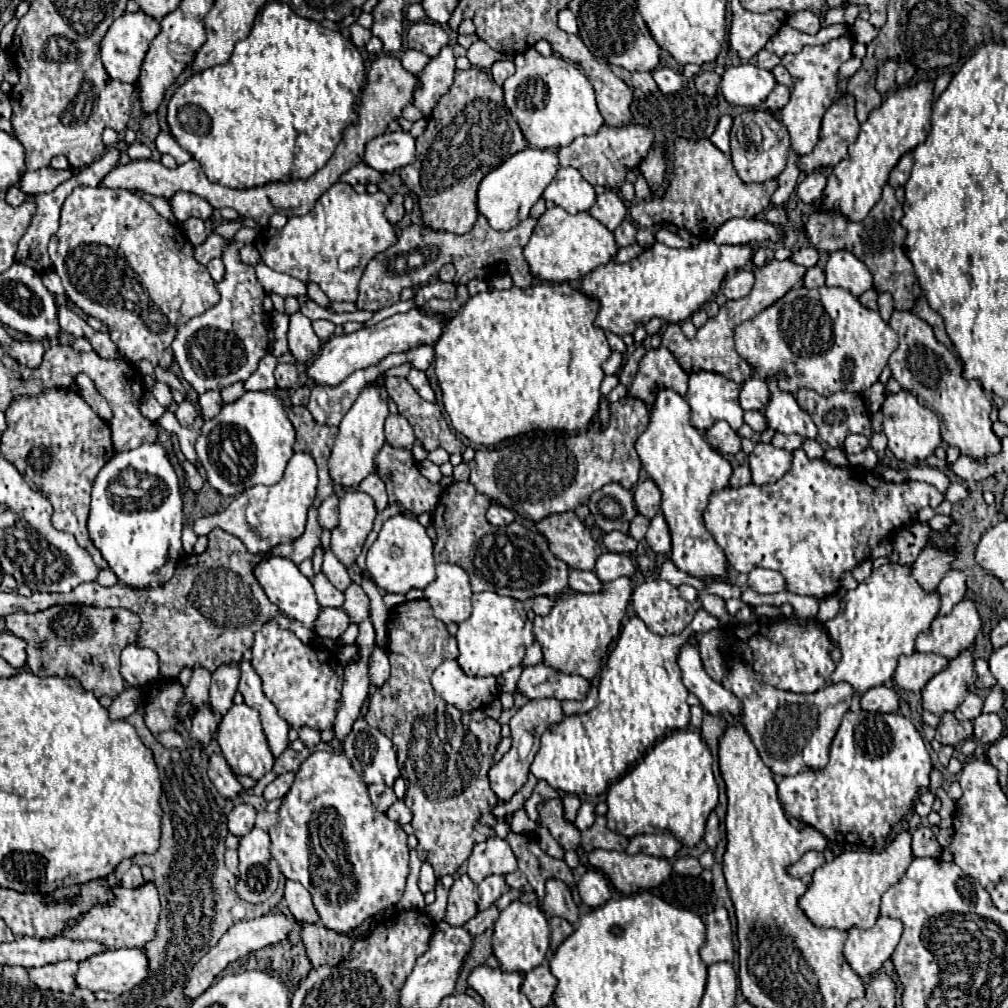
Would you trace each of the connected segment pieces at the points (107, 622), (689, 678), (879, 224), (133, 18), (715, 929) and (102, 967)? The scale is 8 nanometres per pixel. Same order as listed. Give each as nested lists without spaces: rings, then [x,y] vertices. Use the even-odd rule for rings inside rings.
[[[51,606],[35,614],[9,614],[7,630],[27,640],[27,666],[35,676],[73,676],[97,698],[107,694],[117,698],[125,690],[119,672],[119,654],[123,644],[137,638],[141,620],[127,608],[93,608],[93,606]]]
[[[685,642],[681,646],[679,656],[677,656],[677,664],[681,668],[685,688],[701,700],[701,706],[707,712],[711,712],[711,714],[729,712],[731,716],[741,712],[739,698],[731,690],[727,690],[719,682],[715,682],[705,672],[705,666],[701,662],[699,650],[691,642]]]
[[[891,186],[883,188],[883,196],[879,204],[867,214],[861,222],[849,222],[843,216],[837,214],[823,214],[815,212],[807,220],[807,234],[809,242],[817,250],[835,252],[835,250],[849,250],[853,256],[857,256],[861,262],[867,264],[867,268],[873,274],[873,288],[877,292],[891,292],[895,300],[895,310],[911,310],[915,304],[913,296],[913,284],[915,284],[915,272],[913,264],[905,254],[905,230],[899,224],[903,216],[903,208],[895,198],[895,190]]]
[[[125,12],[123,16],[119,16],[107,30],[105,38],[101,40],[101,60],[107,74],[119,82],[127,82],[127,84],[137,82],[147,48],[157,34],[159,34],[159,22],[147,16],[145,12],[135,12],[135,14]]]
[[[715,908],[707,916],[707,944],[701,950],[701,958],[705,964],[715,962],[733,962],[733,930],[725,908]]]
[[[107,950],[79,962],[75,976],[77,988],[91,992],[105,990],[119,996],[147,978],[145,952],[139,950]]]

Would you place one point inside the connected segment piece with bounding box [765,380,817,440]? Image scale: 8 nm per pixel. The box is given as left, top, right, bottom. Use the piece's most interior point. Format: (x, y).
(784, 415)

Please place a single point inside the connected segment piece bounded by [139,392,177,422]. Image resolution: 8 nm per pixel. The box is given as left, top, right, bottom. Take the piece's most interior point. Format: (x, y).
(150, 408)

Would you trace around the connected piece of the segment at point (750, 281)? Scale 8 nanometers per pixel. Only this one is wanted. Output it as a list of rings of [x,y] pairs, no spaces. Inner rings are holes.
[[[739,270],[737,274],[729,276],[723,284],[723,294],[729,298],[729,300],[737,300],[737,298],[743,298],[751,292],[755,284],[755,278],[753,278],[753,272],[747,272],[747,270]]]

